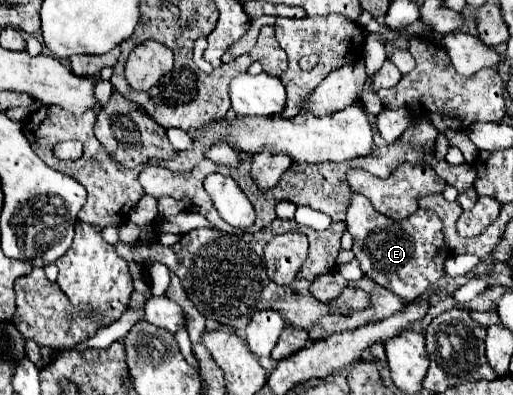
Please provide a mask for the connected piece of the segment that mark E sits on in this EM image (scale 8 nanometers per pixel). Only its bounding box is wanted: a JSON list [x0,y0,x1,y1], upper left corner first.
[345,191,449,301]

